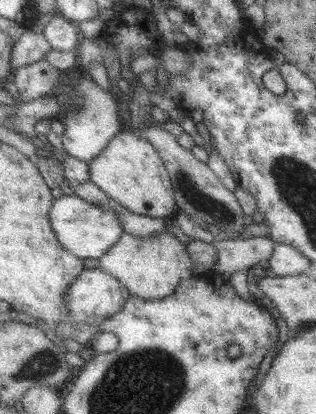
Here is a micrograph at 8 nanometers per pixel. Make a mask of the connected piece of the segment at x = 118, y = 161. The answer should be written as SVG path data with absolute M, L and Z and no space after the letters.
M124 130L90 166L92 181L129 210L157 218L171 218L178 211L173 178L161 153L151 140L139 137L135 131Z

